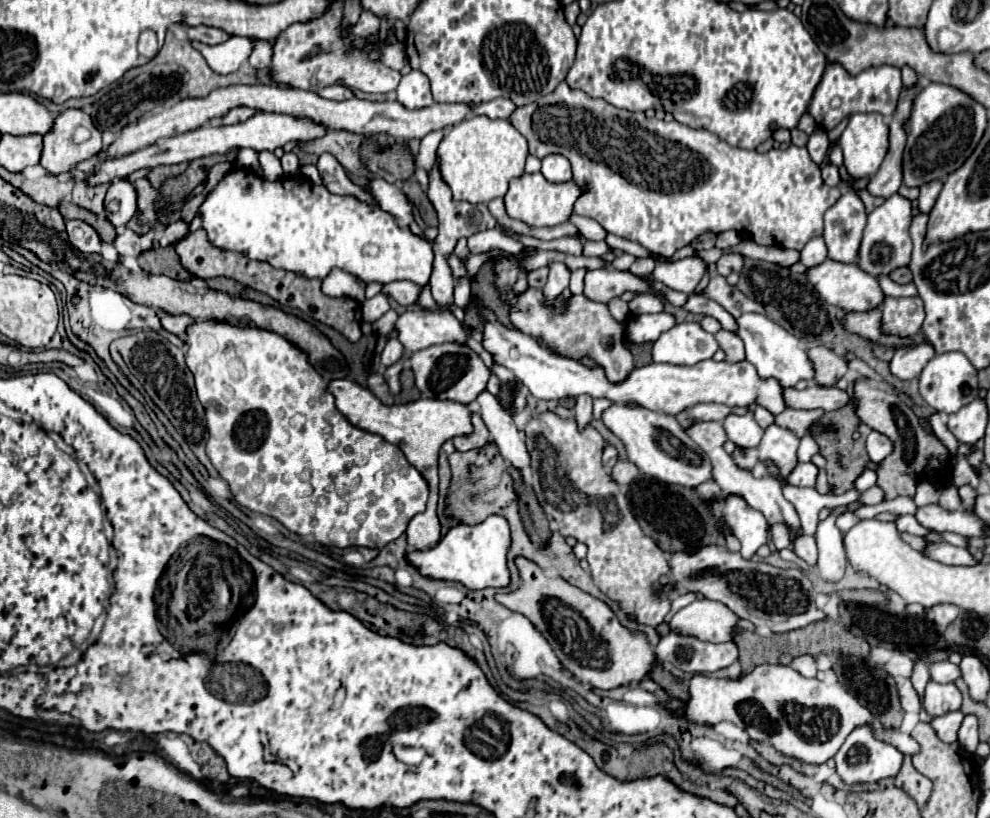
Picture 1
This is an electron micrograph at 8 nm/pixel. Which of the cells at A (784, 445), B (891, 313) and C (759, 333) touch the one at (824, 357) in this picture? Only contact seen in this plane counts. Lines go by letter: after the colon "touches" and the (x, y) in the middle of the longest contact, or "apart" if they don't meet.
A: apart
B: apart
C: touches (812, 363)

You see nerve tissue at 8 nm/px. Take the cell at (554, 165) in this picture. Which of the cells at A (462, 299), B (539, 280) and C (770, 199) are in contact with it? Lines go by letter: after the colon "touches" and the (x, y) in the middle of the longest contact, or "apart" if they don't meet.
A: apart
B: apart
C: touches (565, 157)

